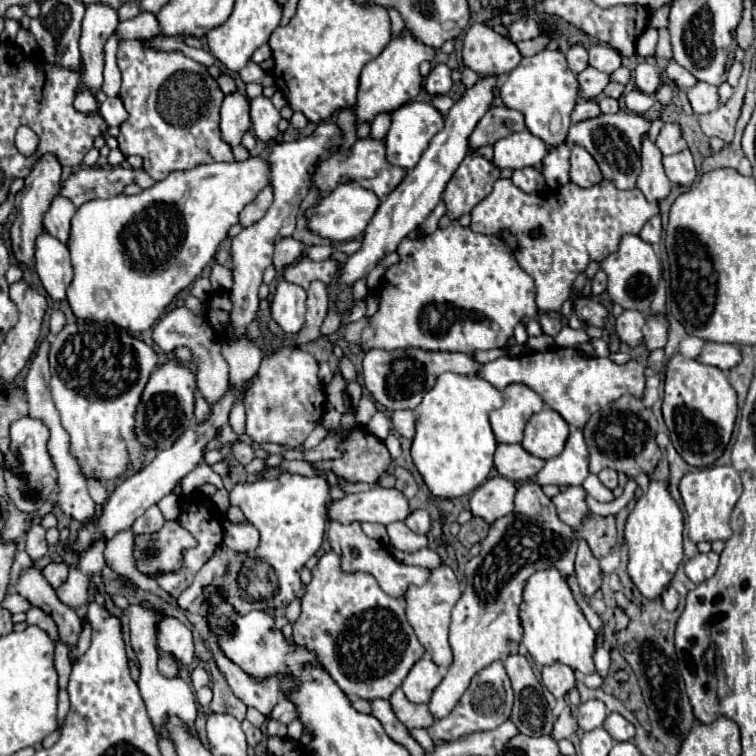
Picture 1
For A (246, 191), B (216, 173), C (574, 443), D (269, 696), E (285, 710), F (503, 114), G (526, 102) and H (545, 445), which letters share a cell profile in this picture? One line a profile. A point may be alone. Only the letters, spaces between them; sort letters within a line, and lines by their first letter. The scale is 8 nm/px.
A B
C
D
E
F
G
H

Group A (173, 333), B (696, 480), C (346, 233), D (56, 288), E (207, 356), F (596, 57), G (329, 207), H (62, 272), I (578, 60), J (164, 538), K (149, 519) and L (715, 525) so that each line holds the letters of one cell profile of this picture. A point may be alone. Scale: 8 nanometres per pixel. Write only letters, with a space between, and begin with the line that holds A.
A E
B L
C G
D H
F
I
J
K

